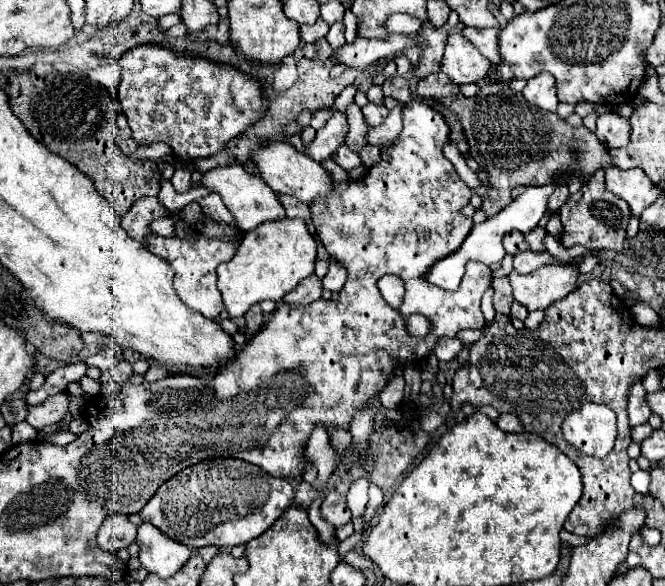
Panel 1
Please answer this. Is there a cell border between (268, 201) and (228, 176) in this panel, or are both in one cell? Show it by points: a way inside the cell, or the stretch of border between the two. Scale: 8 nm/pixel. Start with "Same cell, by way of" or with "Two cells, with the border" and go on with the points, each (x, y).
Same cell, by way of (248, 190)

